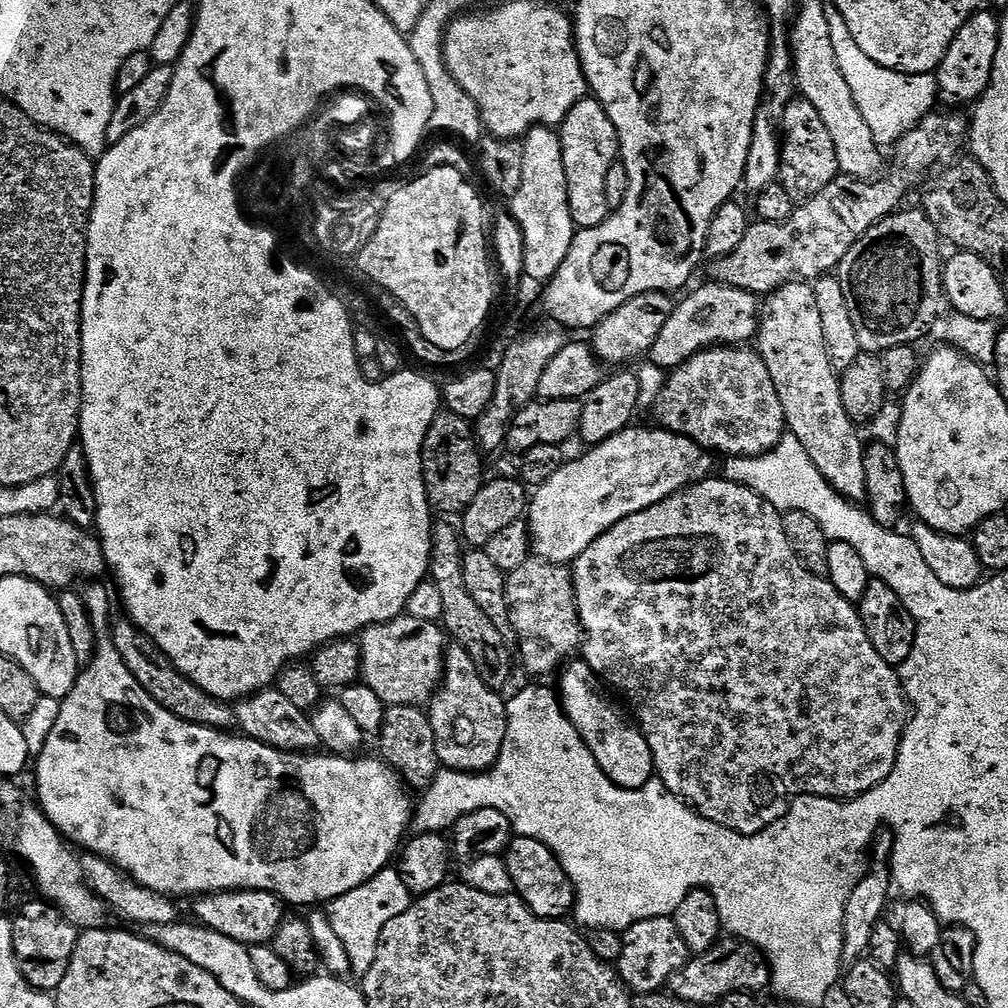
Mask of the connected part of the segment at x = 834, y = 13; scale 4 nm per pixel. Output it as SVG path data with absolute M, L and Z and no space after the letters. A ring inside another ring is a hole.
M828 8L828 21L838 66L850 86L850 94L854 94L854 102L858 102L858 110L862 110L862 118L866 118L866 126L870 126L870 134L874 134L874 138L881 146L895 145L896 141L902 139L912 127L914 123L912 112L921 111L919 110L921 77L895 72L886 66L878 66L874 58L866 58L858 42L854 42L854 34L850 34L850 26L846 26L837 8Z

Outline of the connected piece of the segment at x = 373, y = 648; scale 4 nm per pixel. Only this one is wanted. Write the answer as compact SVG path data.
M401 614L364 629L359 633L358 643L363 683L374 690L386 706L427 705L444 677L446 633L437 621Z

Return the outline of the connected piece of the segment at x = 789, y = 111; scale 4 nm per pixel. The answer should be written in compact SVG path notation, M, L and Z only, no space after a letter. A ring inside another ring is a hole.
M794 98L783 108L785 110L782 122L780 121L782 143L778 180L786 190L786 194L795 203L801 204L836 180L841 171L834 149L834 140L827 131L827 127L823 125L822 116L818 110L815 110L814 106L803 98Z

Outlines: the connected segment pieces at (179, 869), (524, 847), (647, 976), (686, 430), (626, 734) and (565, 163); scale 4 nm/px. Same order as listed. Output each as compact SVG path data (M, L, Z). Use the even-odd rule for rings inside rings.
M88 582L82 588L84 605L96 631L96 654L89 664L83 665L82 671L77 675L76 684L60 705L60 713L53 730L46 738L39 756L34 760L37 796L35 799L38 801L40 811L56 827L57 833L67 838L73 845L81 844L82 847L88 848L84 850L89 853L109 860L111 864L134 877L143 888L173 898L181 898L180 896L195 898L210 892L262 890L275 892L281 901L289 905L292 903L320 906L362 886L362 882L370 882L374 874L378 874L393 863L405 839L404 831L406 833L409 831L414 800L413 797L408 797L409 789L405 787L400 777L383 760L379 758L356 760L360 758L355 755L337 756L317 754L315 751L283 752L257 740L251 740L249 736L243 734L231 736L233 734L231 731L198 726L170 714L170 710L158 706L158 702L154 702L154 698L150 698L150 694L146 694L146 690L138 686L134 674L130 674L126 662L122 662L122 654L118 654L118 646L114 646L110 635L114 596L113 593L112 596L108 593L106 585L100 583L104 582Z
M516 836L508 843L508 851L503 853L503 857L510 870L515 895L523 900L524 905L535 916L543 920L562 920L573 911L576 890L558 858L542 842L534 838Z
M659 916L632 924L622 937L624 949L618 961L618 971L624 985L633 993L647 994L661 991L672 973L682 970L682 966L689 962L688 947L686 942L682 942L682 934L678 934L676 921L672 916Z
M717 346L705 352L694 354L684 364L671 369L667 373L661 392L654 405L654 413L659 427L667 428L690 438L695 444L713 453L725 452L725 457L760 456L768 452L786 435L782 402L778 402L778 390L774 390L774 381L770 379L770 370L762 362L759 351L741 351L736 346ZM740 356L740 364L744 369L736 369L736 359Z
M576 658L559 676L558 695L564 705L564 712L578 730L582 742L586 742L590 754L594 754L600 769L620 788L641 788L653 779L654 765L646 738L627 715L620 716L611 698L604 693L605 685L593 668L583 658Z
M585 98L572 107L570 114L566 114L558 131L562 146L562 166L566 170L570 218L577 229L593 228L606 222L610 214L606 202L606 173L610 171L610 166L618 162L620 155L620 139L616 127L596 99Z

